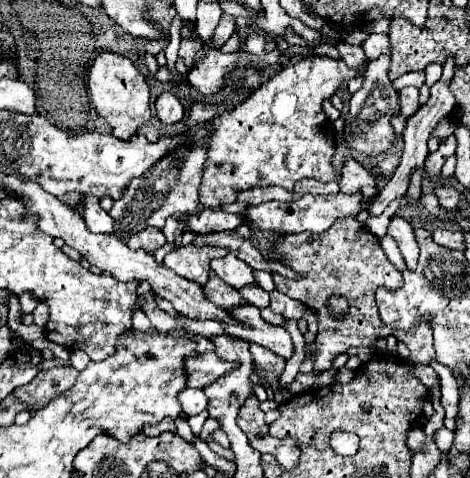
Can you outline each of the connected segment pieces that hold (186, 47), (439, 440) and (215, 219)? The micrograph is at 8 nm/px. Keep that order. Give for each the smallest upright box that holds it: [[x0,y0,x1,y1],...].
[[179,36,199,64],[433,428,453,452],[187,210,245,234]]

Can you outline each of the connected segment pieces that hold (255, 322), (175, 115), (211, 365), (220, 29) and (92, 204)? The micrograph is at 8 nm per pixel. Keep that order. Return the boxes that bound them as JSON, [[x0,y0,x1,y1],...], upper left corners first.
[[223,304,295,360],[155,92,185,126],[187,352,237,388],[212,13,235,48],[81,196,113,232]]

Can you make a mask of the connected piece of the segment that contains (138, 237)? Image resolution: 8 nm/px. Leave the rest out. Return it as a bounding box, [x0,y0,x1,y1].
[127,228,165,254]

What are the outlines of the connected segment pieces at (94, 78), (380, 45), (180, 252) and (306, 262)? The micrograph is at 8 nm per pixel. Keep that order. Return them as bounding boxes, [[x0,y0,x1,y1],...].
[[87,52,151,140],[363,34,391,60],[163,246,229,284],[273,218,401,372]]

